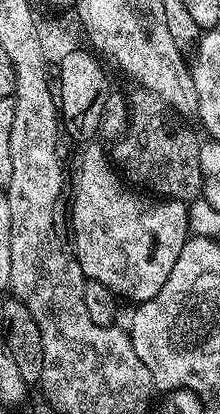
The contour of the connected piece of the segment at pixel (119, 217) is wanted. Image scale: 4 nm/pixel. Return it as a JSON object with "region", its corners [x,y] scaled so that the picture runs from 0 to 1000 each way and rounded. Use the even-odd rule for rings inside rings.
{"region":[[[450,338],[391,345],[373,355],[377,374],[359,382],[359,413],[341,420],[341,459],[323,469],[323,558],[345,572],[332,621],[359,630],[382,674],[477,686],[477,696],[495,696],[545,722],[582,720],[595,734],[695,725],[695,715],[732,705],[750,676],[768,676],[768,657],[786,657],[805,618],[823,618],[855,601],[845,597],[850,575],[859,577],[855,490],[727,483],[568,444],[491,365],[486,372],[468,365],[464,350],[473,353],[473,345]]]}

